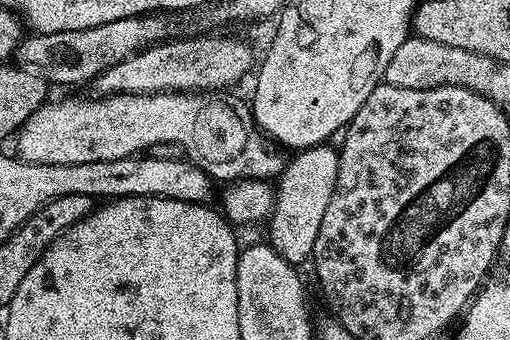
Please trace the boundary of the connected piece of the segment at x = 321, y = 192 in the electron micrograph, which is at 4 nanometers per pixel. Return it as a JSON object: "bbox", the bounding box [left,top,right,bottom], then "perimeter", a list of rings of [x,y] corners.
{"bbox":[266,143,340,267],"perimeter":[[[321,143],[312,145],[308,149],[299,150],[293,156],[296,158],[285,164],[283,173],[280,174],[274,185],[272,211],[266,221],[266,226],[268,225],[266,241],[282,259],[297,267],[303,266],[303,261],[305,264],[311,258],[314,239],[318,239],[318,227],[322,227],[322,215],[326,215],[326,207],[330,207],[330,199],[336,186],[340,154],[335,148],[331,149],[330,146],[331,144]]]}

